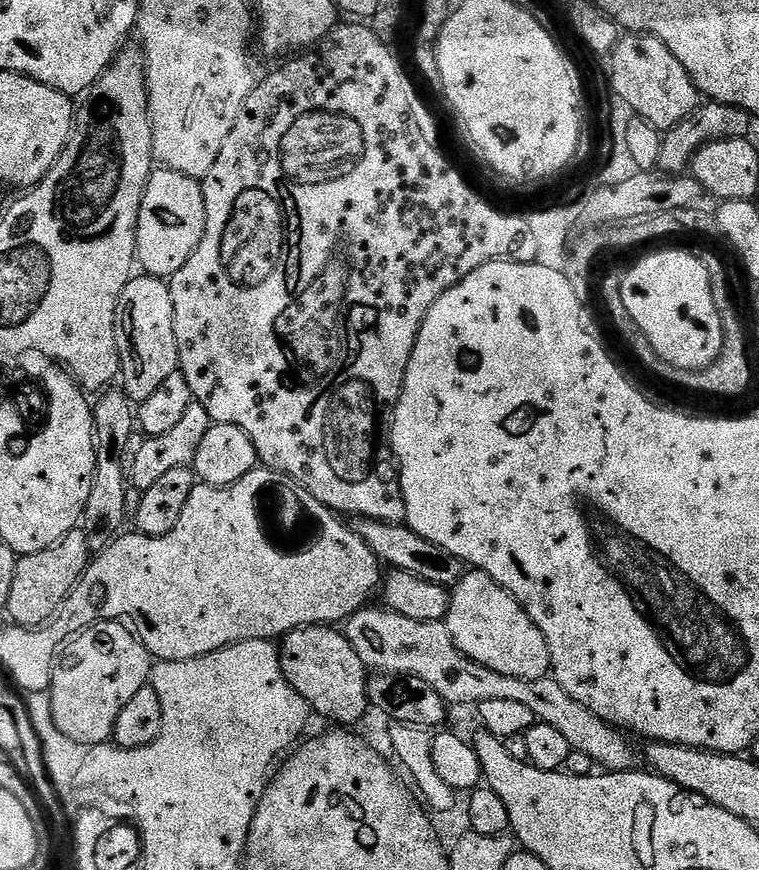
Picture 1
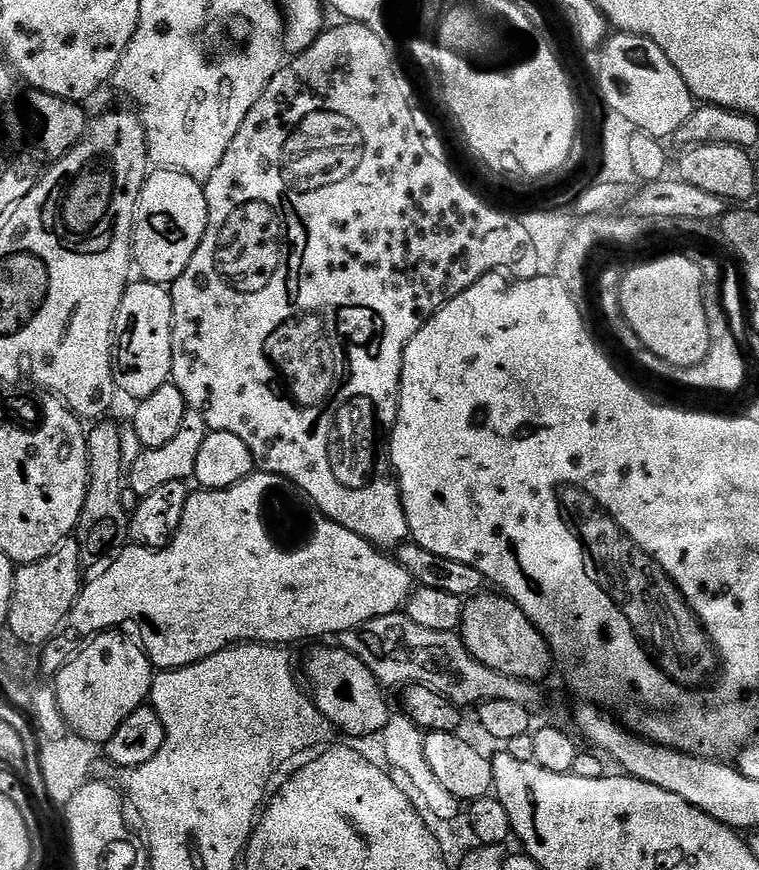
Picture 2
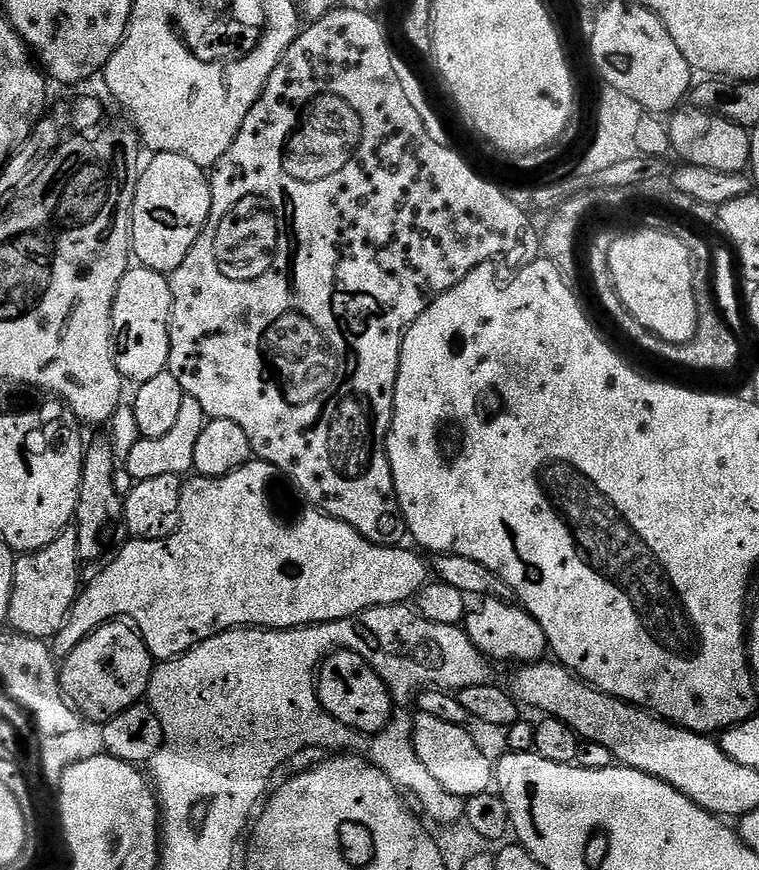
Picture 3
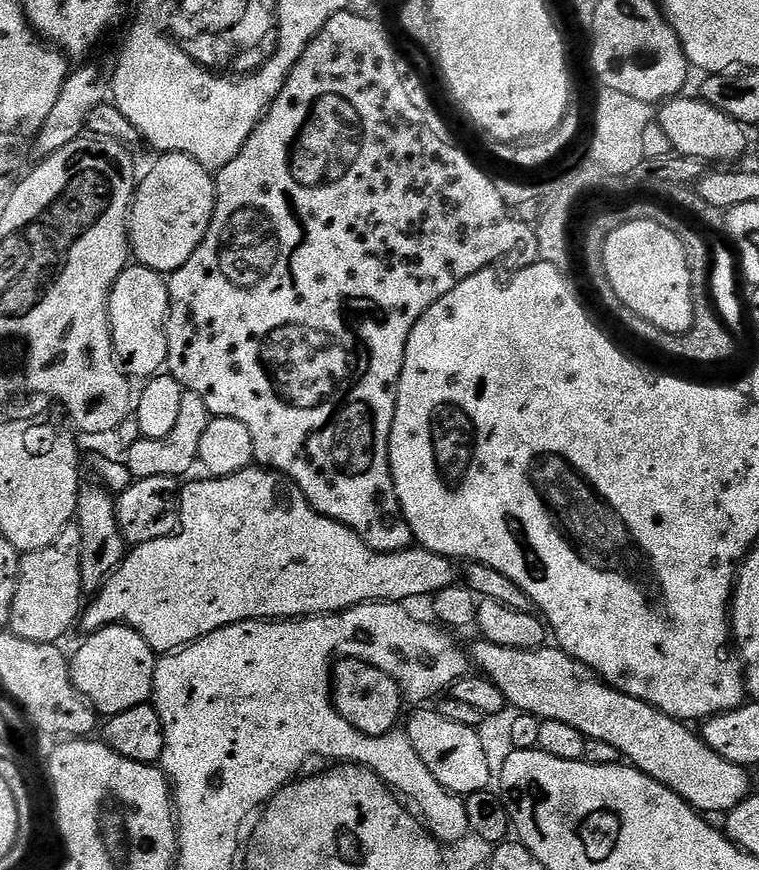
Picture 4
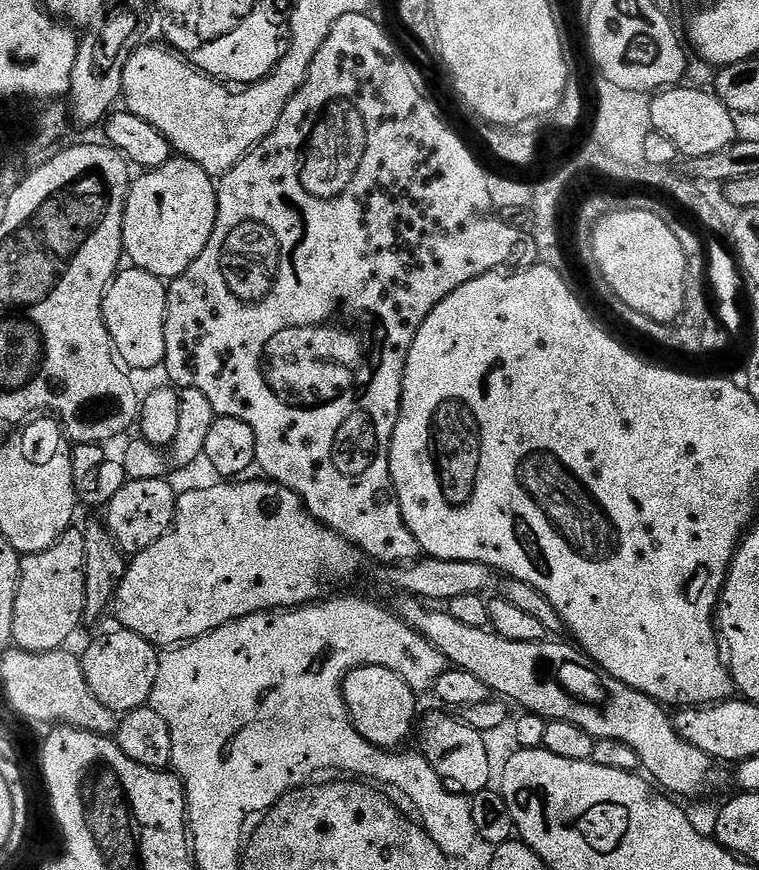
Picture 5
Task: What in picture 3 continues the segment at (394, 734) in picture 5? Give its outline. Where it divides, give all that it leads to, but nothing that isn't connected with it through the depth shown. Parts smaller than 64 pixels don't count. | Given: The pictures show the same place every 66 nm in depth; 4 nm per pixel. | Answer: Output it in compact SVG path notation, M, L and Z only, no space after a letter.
M341 650L327 657L318 669L316 693L320 695L325 710L353 732L375 734L393 723L394 703L391 691L373 665L367 664L360 656L359 651Z

